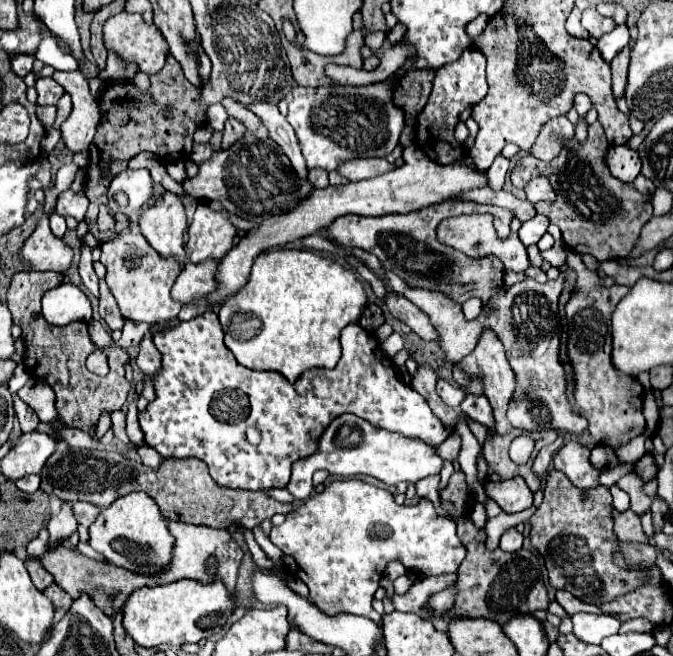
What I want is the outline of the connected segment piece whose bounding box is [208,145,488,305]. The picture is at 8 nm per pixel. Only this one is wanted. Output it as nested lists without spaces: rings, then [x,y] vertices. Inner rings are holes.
[[[416,145],[406,147],[402,153],[402,159],[404,159],[402,167],[396,167],[374,179],[356,181],[356,183],[338,185],[338,187],[330,185],[326,189],[314,189],[314,193],[310,193],[310,201],[306,201],[306,205],[298,205],[298,209],[284,213],[282,217],[270,217],[262,225],[256,225],[252,231],[248,231],[248,235],[242,237],[240,243],[236,247],[232,247],[230,253],[220,261],[218,277],[216,277],[220,287],[208,295],[212,305],[216,305],[222,297],[234,295],[234,291],[238,291],[246,283],[246,279],[250,277],[252,263],[262,251],[266,251],[274,245],[286,245],[290,241],[312,235],[342,215],[350,215],[350,213],[352,215],[410,213],[410,211],[424,209],[428,205],[452,199],[464,191],[480,189],[480,187],[488,185],[486,171],[478,171],[476,167],[466,165],[466,163],[438,165],[426,153],[422,153]]]

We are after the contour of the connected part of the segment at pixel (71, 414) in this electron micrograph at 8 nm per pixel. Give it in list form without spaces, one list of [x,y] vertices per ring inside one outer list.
[[[24,271],[16,273],[12,279],[12,285],[8,289],[8,309],[12,313],[12,319],[16,325],[22,327],[22,337],[26,345],[26,355],[24,355],[24,365],[30,369],[34,377],[44,379],[56,393],[56,411],[58,411],[58,421],[64,427],[76,427],[80,431],[92,433],[98,425],[100,415],[118,411],[126,405],[126,397],[130,391],[130,383],[126,381],[126,363],[130,361],[130,355],[120,349],[104,349],[110,365],[110,373],[106,377],[98,377],[86,369],[86,359],[92,351],[98,347],[92,343],[88,335],[88,325],[78,321],[78,323],[68,323],[66,327],[50,325],[42,317],[40,309],[40,299],[46,291],[62,285],[64,275],[56,271]]]

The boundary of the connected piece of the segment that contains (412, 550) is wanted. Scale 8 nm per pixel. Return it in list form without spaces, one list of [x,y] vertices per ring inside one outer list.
[[[360,479],[334,481],[322,493],[316,493],[314,497],[306,499],[300,507],[286,515],[286,521],[282,525],[272,527],[270,541],[284,553],[282,565],[286,567],[286,571],[308,585],[310,597],[324,613],[338,615],[342,611],[362,615],[376,621],[378,625],[382,625],[382,617],[372,609],[372,599],[382,579],[382,571],[386,569],[390,559],[402,559],[406,569],[428,577],[456,573],[466,557],[466,547],[456,535],[454,521],[436,515],[436,509],[430,499],[422,499],[422,503],[418,505],[400,507],[394,503],[390,491],[378,489]]]

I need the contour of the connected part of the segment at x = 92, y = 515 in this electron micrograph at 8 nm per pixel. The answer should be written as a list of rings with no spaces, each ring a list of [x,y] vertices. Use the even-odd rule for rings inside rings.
[[[74,501],[72,503],[74,507],[74,515],[78,519],[78,533],[80,533],[80,541],[88,541],[88,529],[90,525],[96,521],[96,517],[100,515],[102,507],[98,505],[92,505],[92,503],[86,503],[86,501]]]

